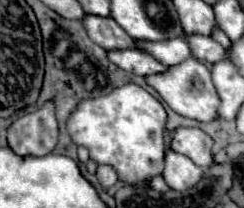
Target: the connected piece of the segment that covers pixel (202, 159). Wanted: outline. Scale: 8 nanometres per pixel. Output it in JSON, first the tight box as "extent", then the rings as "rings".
{"extent":[170,128,214,168],"rings":[[[178,128],[176,136],[170,142],[170,148],[188,156],[194,164],[208,168],[214,162],[212,144],[214,140],[200,128]]]}

